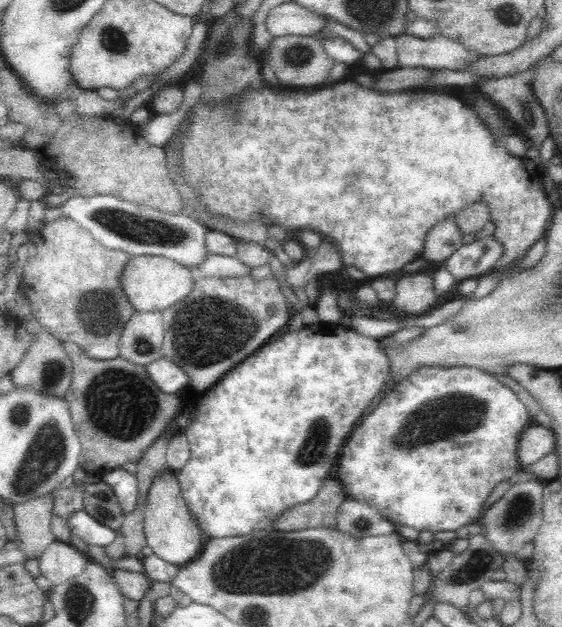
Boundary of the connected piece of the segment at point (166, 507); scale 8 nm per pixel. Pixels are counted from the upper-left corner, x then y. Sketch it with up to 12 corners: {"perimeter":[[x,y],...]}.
{"perimeter":[[177,473],[150,485],[143,529],[153,554],[184,567],[202,531]]}

